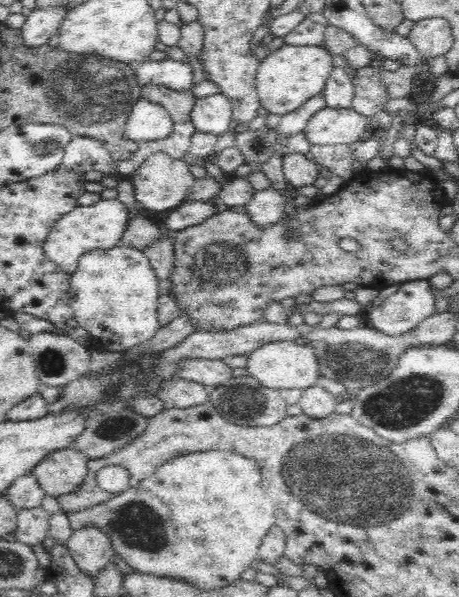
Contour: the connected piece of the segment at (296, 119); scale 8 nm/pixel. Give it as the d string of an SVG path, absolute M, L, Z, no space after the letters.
M320 92L320 94L316 94L314 98L307 100L300 108L296 108L294 112L282 115L282 119L277 126L277 136L279 136L279 140L286 140L286 138L290 138L290 136L294 136L294 134L303 132L304 128L306 128L306 124L308 124L308 120L310 120L316 112L320 112L320 110L326 107L327 104L324 95Z

